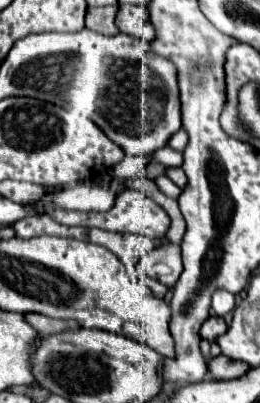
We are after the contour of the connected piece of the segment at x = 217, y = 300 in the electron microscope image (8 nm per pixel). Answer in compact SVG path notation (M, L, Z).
M217 290L217 292L213 294L213 304L211 304L211 308L213 308L213 312L215 312L217 316L225 316L227 312L231 312L231 310L235 308L235 296L229 294L227 290Z

